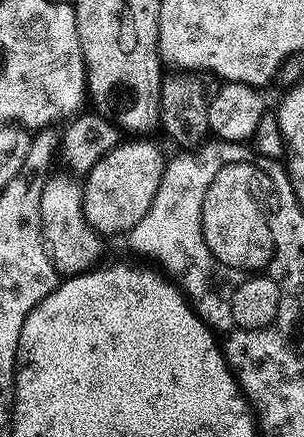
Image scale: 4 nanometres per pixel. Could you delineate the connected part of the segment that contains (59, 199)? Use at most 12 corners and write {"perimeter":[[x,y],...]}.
{"perimeter":[[47,178],[42,243],[59,276],[103,262],[84,217],[82,187]]}

